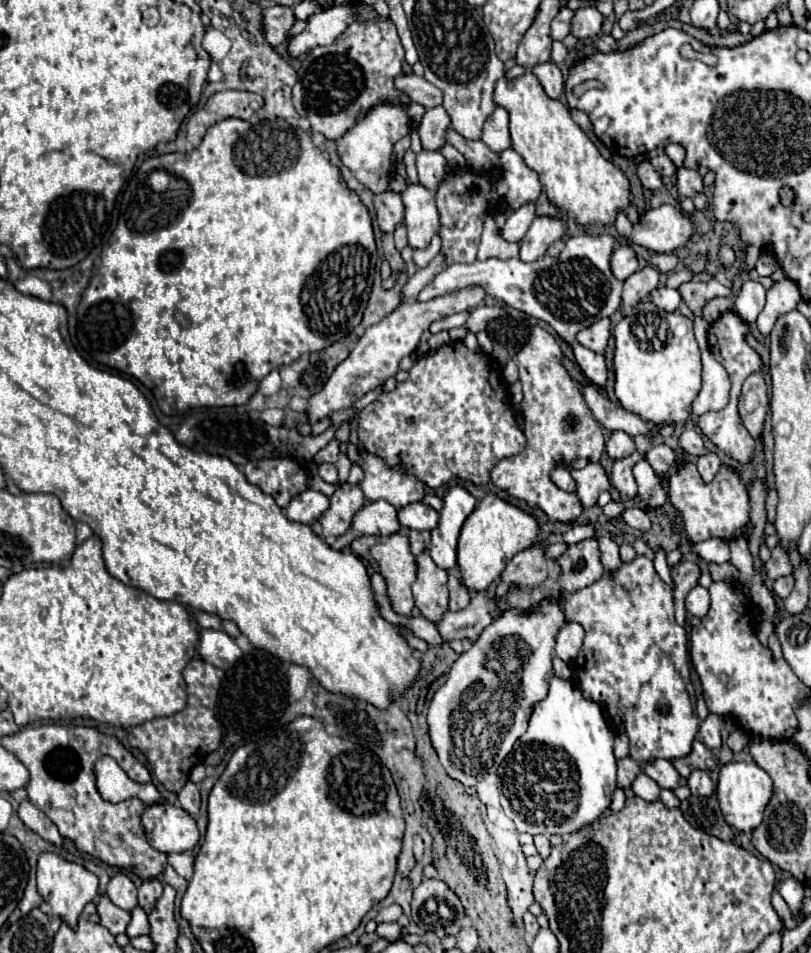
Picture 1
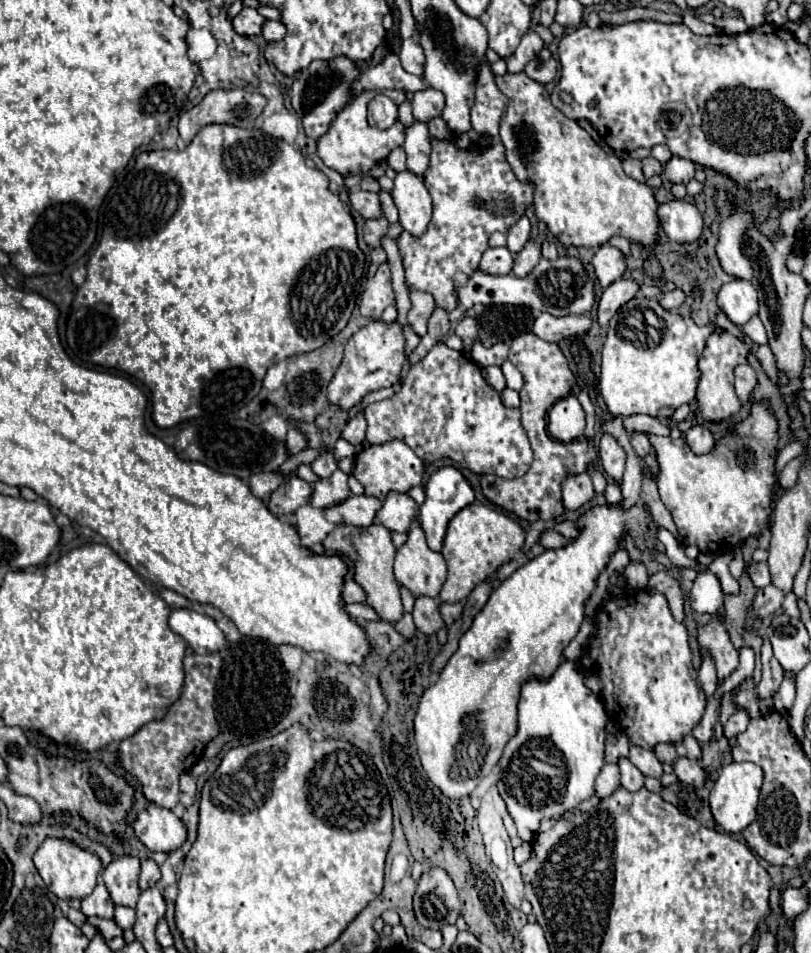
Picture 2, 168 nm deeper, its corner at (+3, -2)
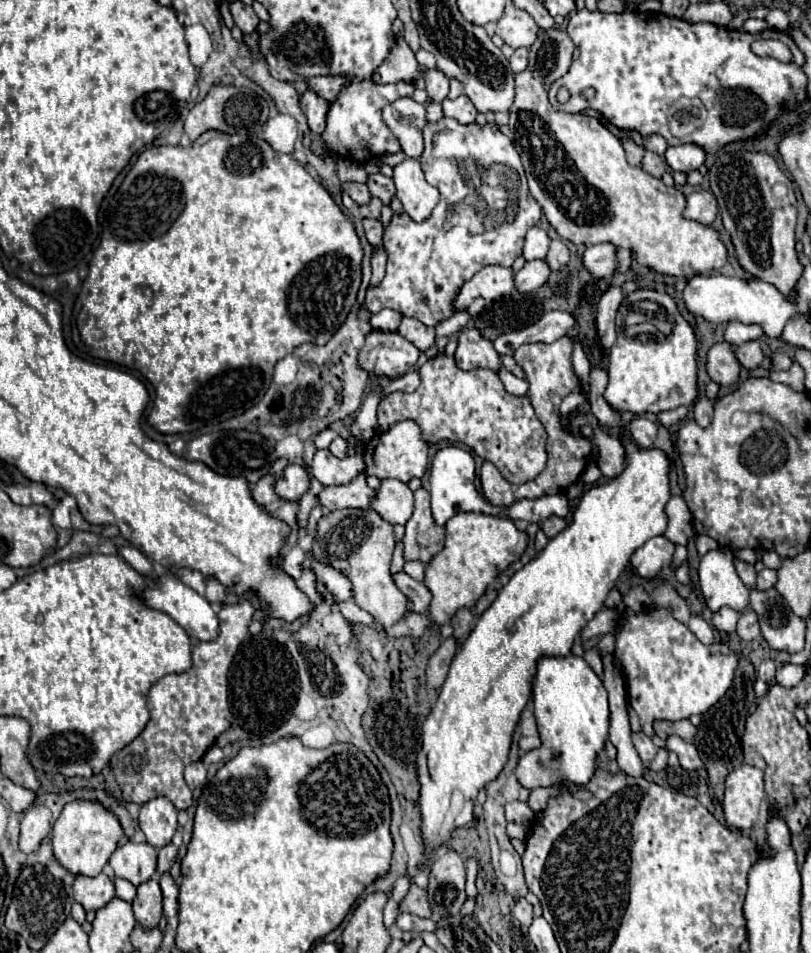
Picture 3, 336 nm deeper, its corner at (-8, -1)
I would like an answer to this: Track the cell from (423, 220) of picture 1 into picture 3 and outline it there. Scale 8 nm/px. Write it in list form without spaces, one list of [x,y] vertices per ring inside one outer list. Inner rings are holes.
[[[405,159],[401,165],[393,167],[393,181],[397,187],[397,199],[403,203],[407,215],[415,223],[423,223],[433,213],[439,203],[439,191],[425,181],[421,165],[417,159]]]

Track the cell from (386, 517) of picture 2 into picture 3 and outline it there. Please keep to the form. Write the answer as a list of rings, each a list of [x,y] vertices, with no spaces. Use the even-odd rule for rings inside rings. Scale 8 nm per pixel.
[[[385,479],[371,501],[371,509],[391,525],[405,525],[413,515],[413,491],[399,479]]]

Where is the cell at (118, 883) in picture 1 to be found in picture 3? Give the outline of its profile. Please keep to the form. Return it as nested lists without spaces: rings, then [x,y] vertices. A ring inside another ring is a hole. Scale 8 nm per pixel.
[[[127,841],[125,845],[117,847],[109,859],[109,865],[119,879],[139,887],[153,877],[157,867],[157,851],[149,843]]]

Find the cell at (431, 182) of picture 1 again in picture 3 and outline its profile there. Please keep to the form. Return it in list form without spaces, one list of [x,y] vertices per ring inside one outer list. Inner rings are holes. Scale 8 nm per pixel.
[[[411,97],[397,99],[382,110],[385,125],[399,139],[401,149],[403,153],[407,153],[407,157],[419,159],[423,155],[423,149],[425,149],[423,127],[427,125],[425,115],[427,115],[427,107],[421,103],[415,103]]]

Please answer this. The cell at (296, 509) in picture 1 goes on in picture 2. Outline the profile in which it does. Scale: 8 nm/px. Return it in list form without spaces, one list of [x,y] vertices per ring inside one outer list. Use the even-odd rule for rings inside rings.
[[[290,476],[278,490],[272,492],[268,508],[272,510],[272,514],[294,514],[310,500],[310,494],[312,486],[306,480]]]

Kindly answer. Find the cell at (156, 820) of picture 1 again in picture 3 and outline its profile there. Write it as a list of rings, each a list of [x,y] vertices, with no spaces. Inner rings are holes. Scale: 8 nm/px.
[[[155,797],[151,799],[151,803],[141,805],[139,827],[145,833],[149,845],[157,849],[169,845],[179,827],[175,805],[163,797]]]

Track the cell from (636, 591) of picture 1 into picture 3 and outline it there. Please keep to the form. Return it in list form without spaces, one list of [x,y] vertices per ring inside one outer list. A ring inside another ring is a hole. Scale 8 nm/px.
[[[645,609],[637,615],[629,615],[615,631],[615,661],[625,677],[629,703],[639,715],[641,729],[647,737],[655,735],[653,731],[655,721],[679,721],[709,711],[731,687],[737,667],[735,651],[731,651],[723,643],[703,645],[693,635],[693,631],[685,623],[677,621],[667,609]]]

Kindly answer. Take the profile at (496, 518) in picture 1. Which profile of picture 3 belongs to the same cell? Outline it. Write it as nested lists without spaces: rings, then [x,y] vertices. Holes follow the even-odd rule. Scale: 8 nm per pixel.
[[[457,513],[447,521],[445,529],[445,549],[425,567],[425,585],[433,593],[429,607],[433,625],[449,623],[455,611],[461,607],[471,609],[485,589],[497,579],[497,575],[511,563],[519,561],[529,543],[527,533],[519,531],[511,519],[485,513]]]

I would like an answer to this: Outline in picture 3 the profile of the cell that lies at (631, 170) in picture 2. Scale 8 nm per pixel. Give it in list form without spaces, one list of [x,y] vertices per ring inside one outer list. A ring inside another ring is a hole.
[[[625,139],[623,141],[623,147],[625,147],[625,153],[627,153],[627,161],[629,161],[629,165],[633,165],[633,167],[641,167],[641,161],[643,161],[643,149],[641,147],[637,147],[631,139]]]

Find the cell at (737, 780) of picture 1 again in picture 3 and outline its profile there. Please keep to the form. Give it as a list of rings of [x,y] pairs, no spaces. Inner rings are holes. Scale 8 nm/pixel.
[[[741,765],[733,769],[725,779],[723,811],[727,825],[735,829],[751,829],[761,811],[761,801],[765,797],[763,771],[751,765]]]

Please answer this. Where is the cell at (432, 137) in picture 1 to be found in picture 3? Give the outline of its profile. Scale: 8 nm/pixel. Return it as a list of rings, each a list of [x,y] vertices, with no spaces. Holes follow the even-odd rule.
[[[427,69],[425,75],[425,91],[433,103],[443,103],[449,93],[449,79],[439,69]]]

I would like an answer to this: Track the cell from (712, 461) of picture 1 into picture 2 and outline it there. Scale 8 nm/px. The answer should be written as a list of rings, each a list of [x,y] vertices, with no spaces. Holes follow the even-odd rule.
[[[692,424],[686,432],[682,432],[684,436],[686,436],[686,442],[688,442],[688,446],[692,448],[692,452],[696,452],[696,454],[708,454],[712,448],[714,448],[714,436],[712,436],[712,432],[706,428],[706,426],[702,426],[702,424]]]

